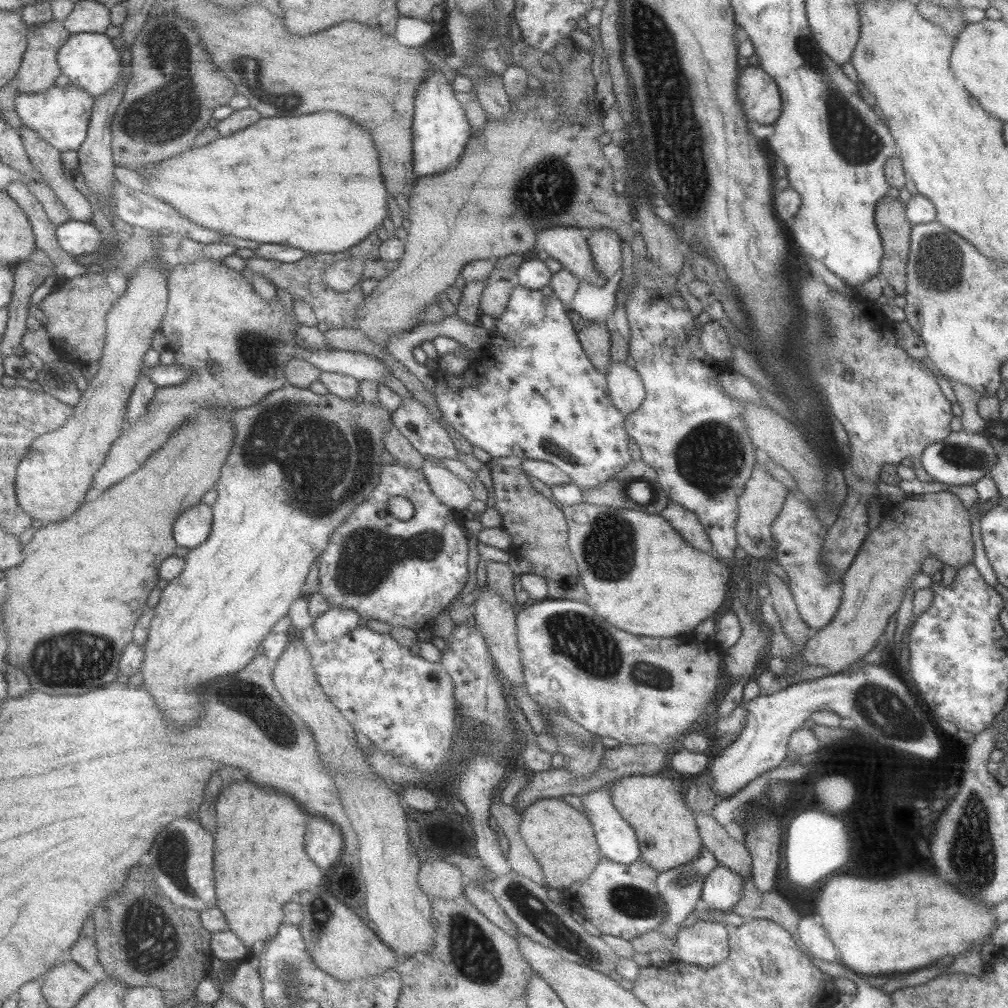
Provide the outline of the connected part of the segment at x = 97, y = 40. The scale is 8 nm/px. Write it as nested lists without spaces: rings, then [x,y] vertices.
[[[72,34],[59,51],[58,63],[62,66],[62,73],[69,78],[71,84],[88,90],[95,98],[119,87],[123,87],[125,92],[126,76],[129,75],[131,78],[131,69],[122,64],[120,50],[106,34]]]

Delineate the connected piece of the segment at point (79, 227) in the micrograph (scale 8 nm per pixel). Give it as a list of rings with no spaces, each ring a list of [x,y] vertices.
[[[73,218],[58,226],[58,239],[63,250],[75,257],[96,254],[103,244],[103,234],[95,224]]]

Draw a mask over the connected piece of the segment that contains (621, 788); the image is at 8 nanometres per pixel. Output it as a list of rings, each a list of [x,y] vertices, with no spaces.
[[[629,775],[611,786],[611,802],[619,815],[635,832],[643,858],[653,870],[667,871],[699,858],[703,844],[693,815],[684,805],[677,788],[669,778],[657,775]]]

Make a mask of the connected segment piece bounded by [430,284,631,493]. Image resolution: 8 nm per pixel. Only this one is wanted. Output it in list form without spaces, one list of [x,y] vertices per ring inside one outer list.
[[[515,284],[509,293],[506,310],[501,314],[493,325],[490,332],[491,343],[486,350],[480,354],[479,358],[469,362],[468,368],[463,370],[463,374],[445,374],[441,369],[436,369],[435,387],[430,391],[435,397],[439,406],[440,414],[444,417],[447,424],[457,430],[460,435],[469,442],[474,448],[480,447],[492,458],[500,456],[517,456],[517,458],[531,460],[543,460],[562,470],[575,483],[583,493],[589,488],[601,486],[604,482],[614,477],[631,460],[629,450],[627,450],[627,432],[624,427],[624,414],[619,412],[612,405],[607,386],[606,375],[598,372],[591,364],[584,353],[579,340],[577,339],[575,329],[571,320],[567,317],[567,311],[562,304],[553,295],[544,296],[537,289],[530,289],[523,285]]]

